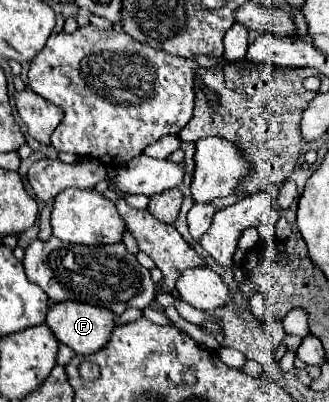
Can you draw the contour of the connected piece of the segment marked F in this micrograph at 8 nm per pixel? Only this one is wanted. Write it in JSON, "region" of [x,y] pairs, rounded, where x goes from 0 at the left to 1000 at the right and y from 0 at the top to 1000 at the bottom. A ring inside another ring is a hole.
{"region":[[[191,746],[185,756],[155,756],[137,786],[137,806],[155,816],[167,841],[228,871],[234,881],[277,881],[295,876],[319,861],[319,851],[337,836],[337,821],[350,811],[350,781],[325,766],[307,761],[277,761],[277,756],[246,756],[228,746]]]}

